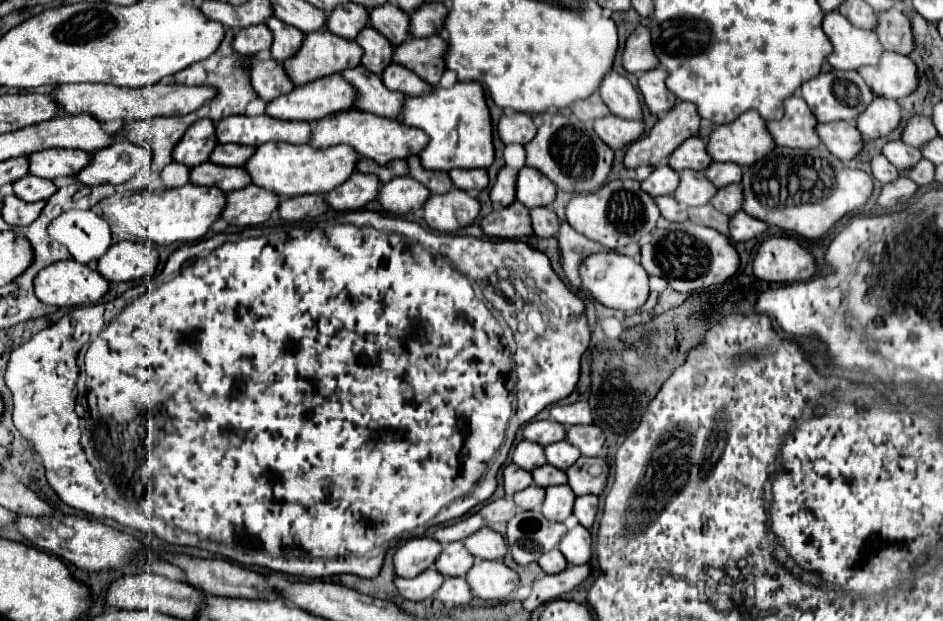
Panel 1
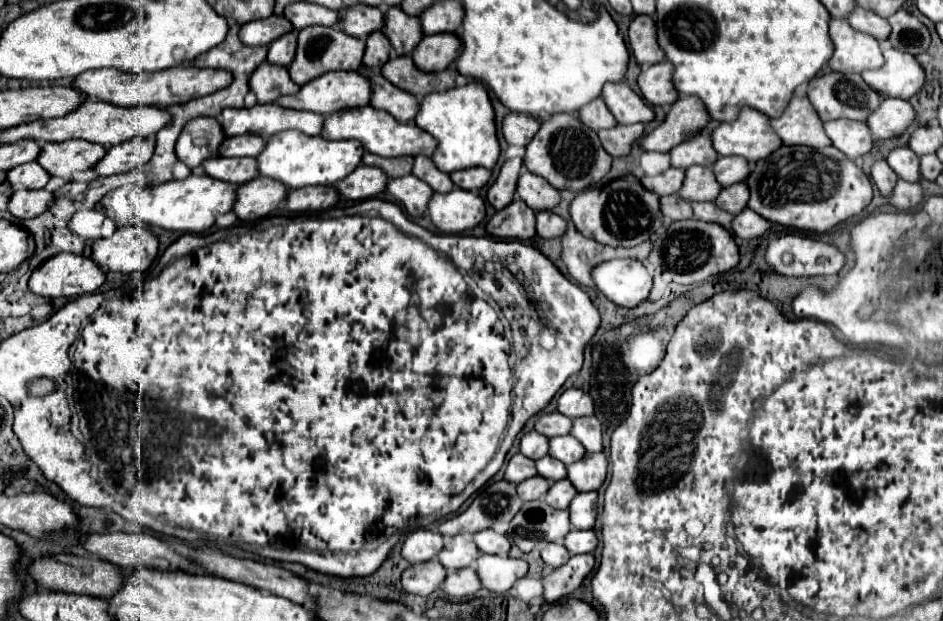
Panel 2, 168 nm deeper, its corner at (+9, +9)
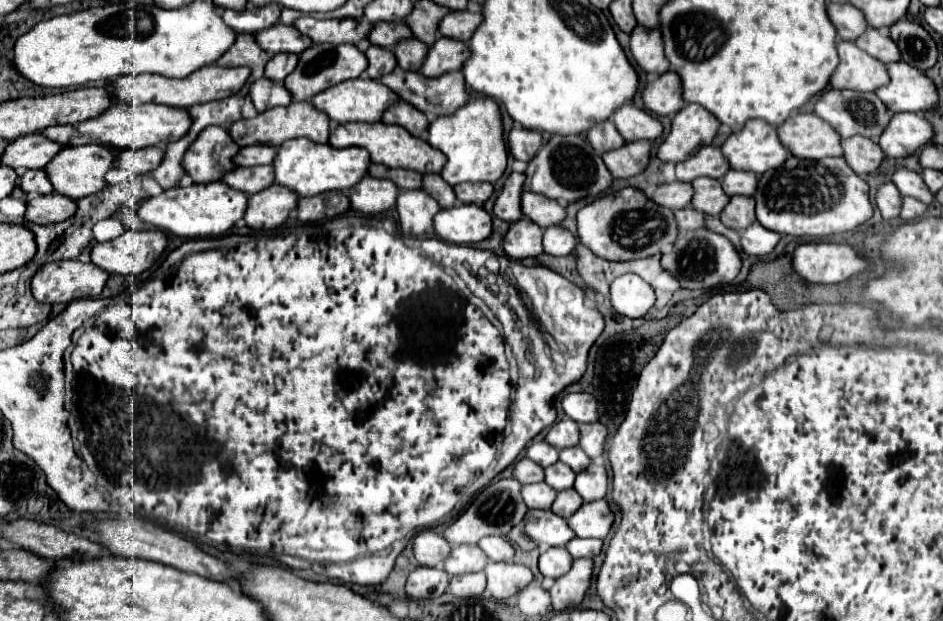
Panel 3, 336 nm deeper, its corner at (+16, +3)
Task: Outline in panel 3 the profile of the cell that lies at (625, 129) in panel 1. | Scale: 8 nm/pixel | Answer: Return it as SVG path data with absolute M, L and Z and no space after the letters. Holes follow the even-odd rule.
M648 140L628 142L620 150L606 152L602 158L614 178L628 180L646 170L646 166L650 162L650 148L652 146Z

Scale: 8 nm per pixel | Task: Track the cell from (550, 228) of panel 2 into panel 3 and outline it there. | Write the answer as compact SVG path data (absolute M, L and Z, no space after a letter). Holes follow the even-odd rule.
M562 226L544 230L544 252L550 256L568 256L576 248L576 238Z

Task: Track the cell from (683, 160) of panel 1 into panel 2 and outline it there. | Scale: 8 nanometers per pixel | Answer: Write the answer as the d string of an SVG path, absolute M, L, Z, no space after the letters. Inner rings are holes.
M699 132L695 136L691 136L689 140L673 146L669 156L671 156L671 166L685 170L693 164L711 166L719 154L711 148L711 138L703 132Z

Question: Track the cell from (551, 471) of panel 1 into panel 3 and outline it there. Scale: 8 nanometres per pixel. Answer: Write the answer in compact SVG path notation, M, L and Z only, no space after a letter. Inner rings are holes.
M556 462L554 466L548 466L544 468L546 472L546 484L552 486L554 490L568 490L574 486L574 478L576 478L576 472L572 472L570 466L566 466L564 462Z

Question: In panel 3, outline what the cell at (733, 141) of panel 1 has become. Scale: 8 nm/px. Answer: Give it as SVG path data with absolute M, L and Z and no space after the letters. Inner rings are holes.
M748 120L740 132L726 138L722 152L734 170L754 174L764 174L766 170L782 166L790 156L776 128L764 120Z

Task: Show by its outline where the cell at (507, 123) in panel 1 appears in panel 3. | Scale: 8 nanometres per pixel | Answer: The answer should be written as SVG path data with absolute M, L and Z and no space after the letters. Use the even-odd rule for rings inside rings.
M514 126L508 134L508 144L510 144L510 152L516 160L522 162L530 162L534 158L534 154L542 148L544 140L542 134L526 130L522 126Z

